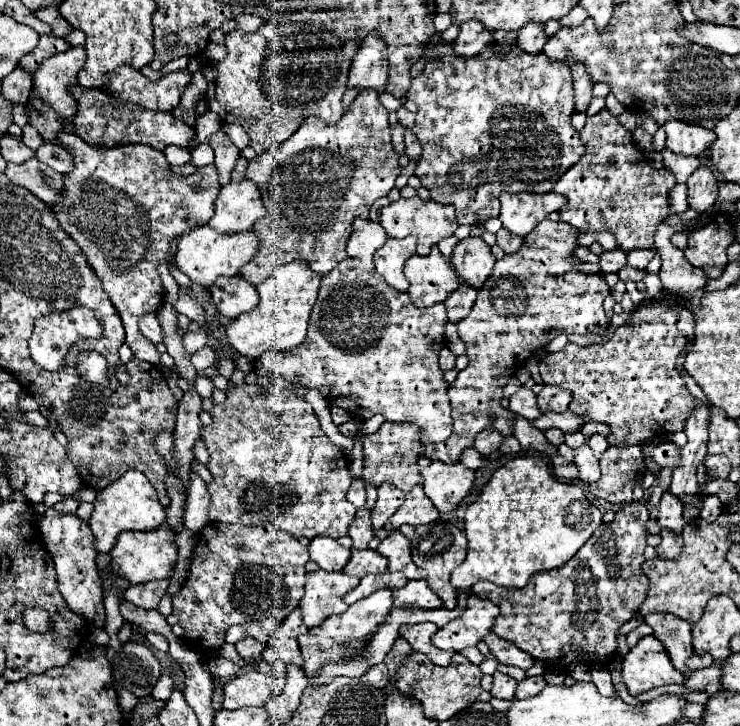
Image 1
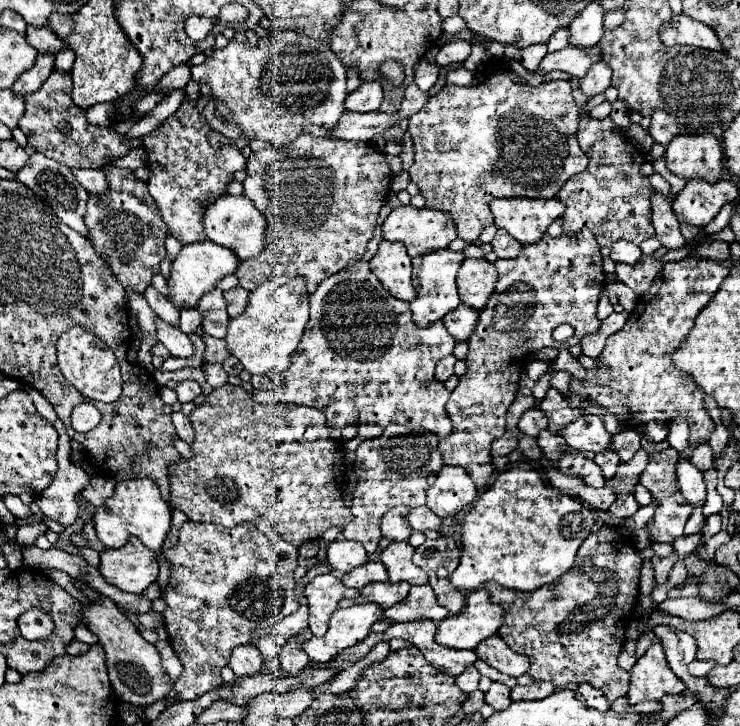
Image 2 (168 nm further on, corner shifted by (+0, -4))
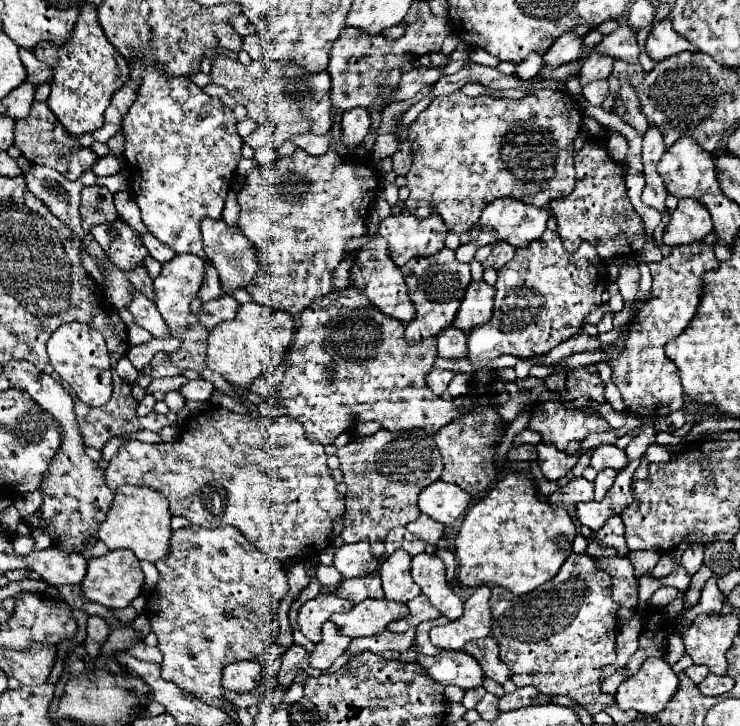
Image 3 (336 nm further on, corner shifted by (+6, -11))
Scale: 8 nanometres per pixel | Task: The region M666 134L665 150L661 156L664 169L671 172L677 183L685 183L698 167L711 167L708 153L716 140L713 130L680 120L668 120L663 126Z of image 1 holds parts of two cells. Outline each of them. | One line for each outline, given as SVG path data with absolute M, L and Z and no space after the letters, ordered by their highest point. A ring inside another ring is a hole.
M668 120L663 128L666 132L665 149L684 156L708 156L710 146L717 137L713 130L680 120Z
M667 149L662 150L661 154L664 161L664 169L671 172L677 183L688 181L689 176L702 165L712 166L708 156L684 156L682 154L674 154L674 152L670 152Z

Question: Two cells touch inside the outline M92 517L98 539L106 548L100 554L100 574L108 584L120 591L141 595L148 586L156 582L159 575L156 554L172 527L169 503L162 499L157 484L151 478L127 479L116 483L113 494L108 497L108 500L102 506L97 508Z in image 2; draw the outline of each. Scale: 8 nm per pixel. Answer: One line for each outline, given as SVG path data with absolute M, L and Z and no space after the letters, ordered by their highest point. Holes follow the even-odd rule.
M151 478L127 479L116 483L113 494L92 517L98 539L106 549L122 548L129 536L137 536L147 548L158 551L172 527L171 507L162 499L157 484Z
M129 536L122 548L106 549L100 554L99 571L108 584L120 591L141 595L158 578L156 554L137 536Z

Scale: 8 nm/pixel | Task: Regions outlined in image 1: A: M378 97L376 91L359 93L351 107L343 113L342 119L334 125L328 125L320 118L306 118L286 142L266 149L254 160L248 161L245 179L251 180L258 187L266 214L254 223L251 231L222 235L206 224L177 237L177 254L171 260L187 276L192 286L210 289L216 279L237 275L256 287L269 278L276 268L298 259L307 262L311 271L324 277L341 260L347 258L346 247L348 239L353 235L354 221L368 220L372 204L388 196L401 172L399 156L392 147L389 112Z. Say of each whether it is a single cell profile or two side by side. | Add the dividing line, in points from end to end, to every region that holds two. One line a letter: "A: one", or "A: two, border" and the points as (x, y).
A: two, border (252, 230), (252, 233), (257, 238), (257, 248), (254, 255), (237, 272), (237, 275)

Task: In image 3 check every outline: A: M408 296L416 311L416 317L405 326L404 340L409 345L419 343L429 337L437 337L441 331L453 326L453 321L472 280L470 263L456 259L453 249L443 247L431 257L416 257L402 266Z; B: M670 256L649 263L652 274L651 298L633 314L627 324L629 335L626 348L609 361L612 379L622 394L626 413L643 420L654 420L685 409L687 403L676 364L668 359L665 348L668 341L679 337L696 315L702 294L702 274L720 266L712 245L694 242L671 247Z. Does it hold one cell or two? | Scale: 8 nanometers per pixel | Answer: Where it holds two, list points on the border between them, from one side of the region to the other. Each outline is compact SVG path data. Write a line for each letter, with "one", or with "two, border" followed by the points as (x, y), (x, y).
A: one
B: one

